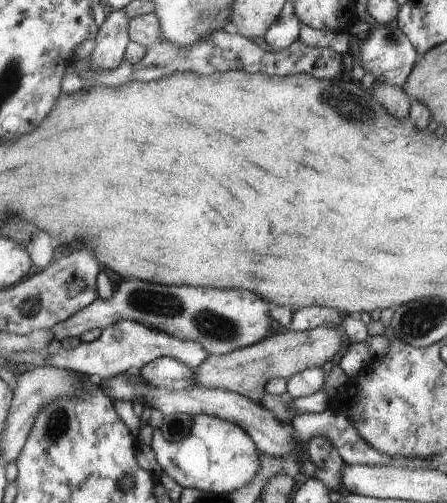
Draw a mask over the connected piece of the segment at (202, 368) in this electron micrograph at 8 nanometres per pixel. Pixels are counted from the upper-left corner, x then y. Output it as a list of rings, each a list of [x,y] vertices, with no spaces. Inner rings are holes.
[[[328,324],[295,333],[289,330],[287,333],[277,333],[277,335],[271,333],[262,341],[248,347],[223,355],[208,354],[207,358],[196,367],[198,372],[195,383],[198,387],[239,393],[259,403],[261,409],[265,409],[261,399],[266,393],[264,389],[273,377],[289,379],[303,369],[322,367],[326,362],[334,361],[335,355],[345,354],[352,344],[348,341],[343,330],[333,329]]]

